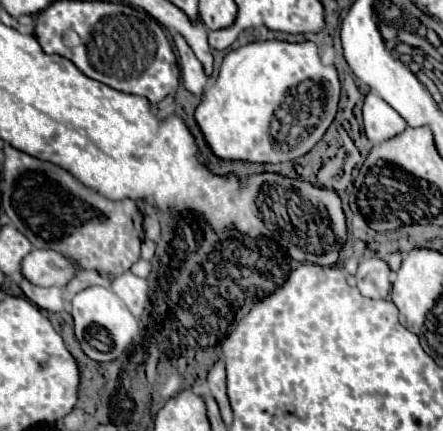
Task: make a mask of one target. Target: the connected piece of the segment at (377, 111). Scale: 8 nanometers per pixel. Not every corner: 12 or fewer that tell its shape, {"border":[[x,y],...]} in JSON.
{"border":[[378,94],[364,100],[364,132],[386,142],[408,124]]}

